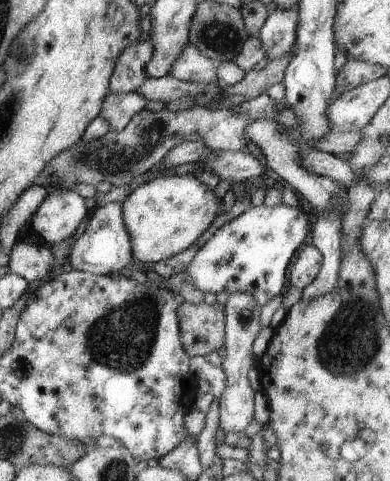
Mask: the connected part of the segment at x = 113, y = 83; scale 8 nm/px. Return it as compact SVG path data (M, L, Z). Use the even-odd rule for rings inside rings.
M139 41L121 52L109 79L111 93L130 93L138 89L148 77L146 64L154 48L151 41Z

